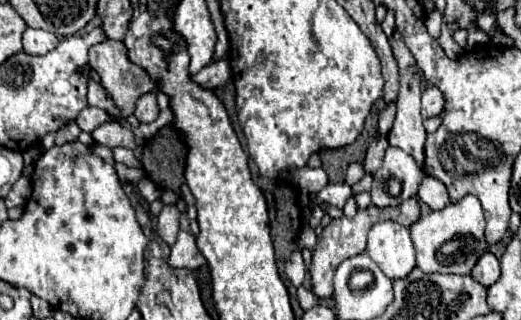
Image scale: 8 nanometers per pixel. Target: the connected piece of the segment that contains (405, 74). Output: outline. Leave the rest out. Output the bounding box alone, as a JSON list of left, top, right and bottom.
[389,30,425,166]

